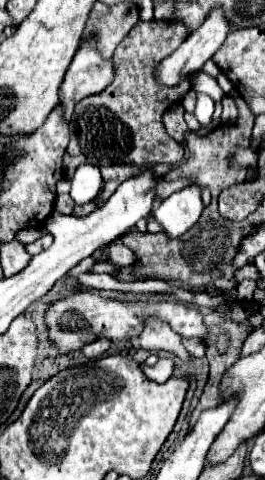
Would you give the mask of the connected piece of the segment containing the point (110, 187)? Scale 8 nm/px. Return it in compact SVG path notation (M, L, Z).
M133 164L103 166L103 168L101 168L101 176L103 176L103 180L105 180L105 192L103 192L103 198L101 198L99 204L103 204L103 202L117 190L117 186L119 186L123 180L131 178L133 174L137 174L137 166L133 166Z

